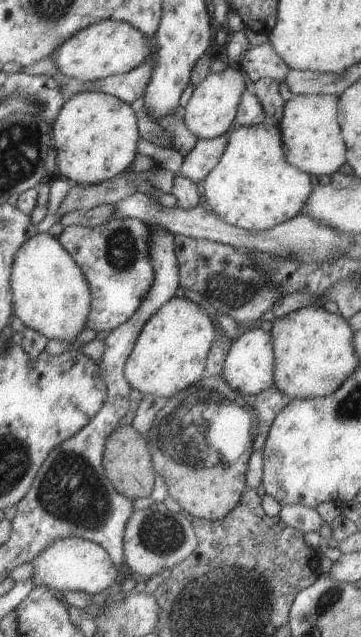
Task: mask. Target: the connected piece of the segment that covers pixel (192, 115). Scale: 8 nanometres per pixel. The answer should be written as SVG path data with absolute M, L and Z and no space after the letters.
M229 63L225 70L209 73L194 86L188 103L182 109L183 124L196 139L214 139L228 132L234 118L242 92L242 74L237 63Z

